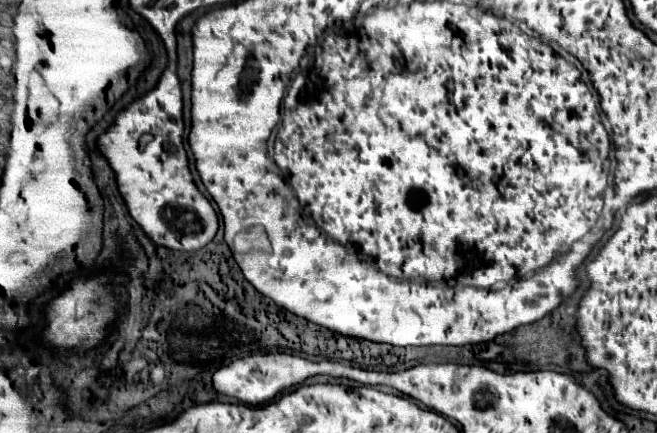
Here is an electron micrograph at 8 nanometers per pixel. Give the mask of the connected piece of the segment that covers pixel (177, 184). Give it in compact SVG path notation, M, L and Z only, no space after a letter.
M158 80L140 100L134 100L114 118L114 124L98 136L96 146L116 174L130 216L142 226L154 244L196 252L206 246L218 230L218 216L212 204L196 190L188 170L182 144L182 90L178 80Z

